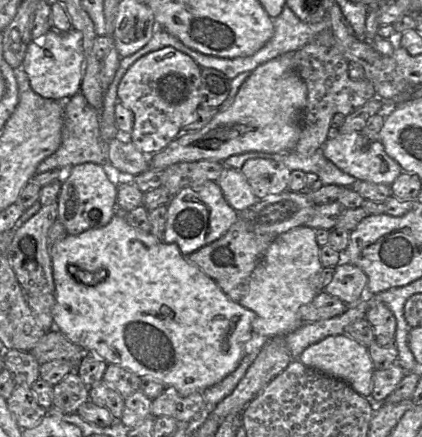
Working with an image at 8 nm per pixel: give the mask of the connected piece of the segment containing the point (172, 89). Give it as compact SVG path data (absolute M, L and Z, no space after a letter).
M171 46L149 52L128 68L118 84L117 96L118 102L134 114L130 141L140 152L150 156L161 151L183 132L186 125L194 121L200 107L200 70L190 56Z

